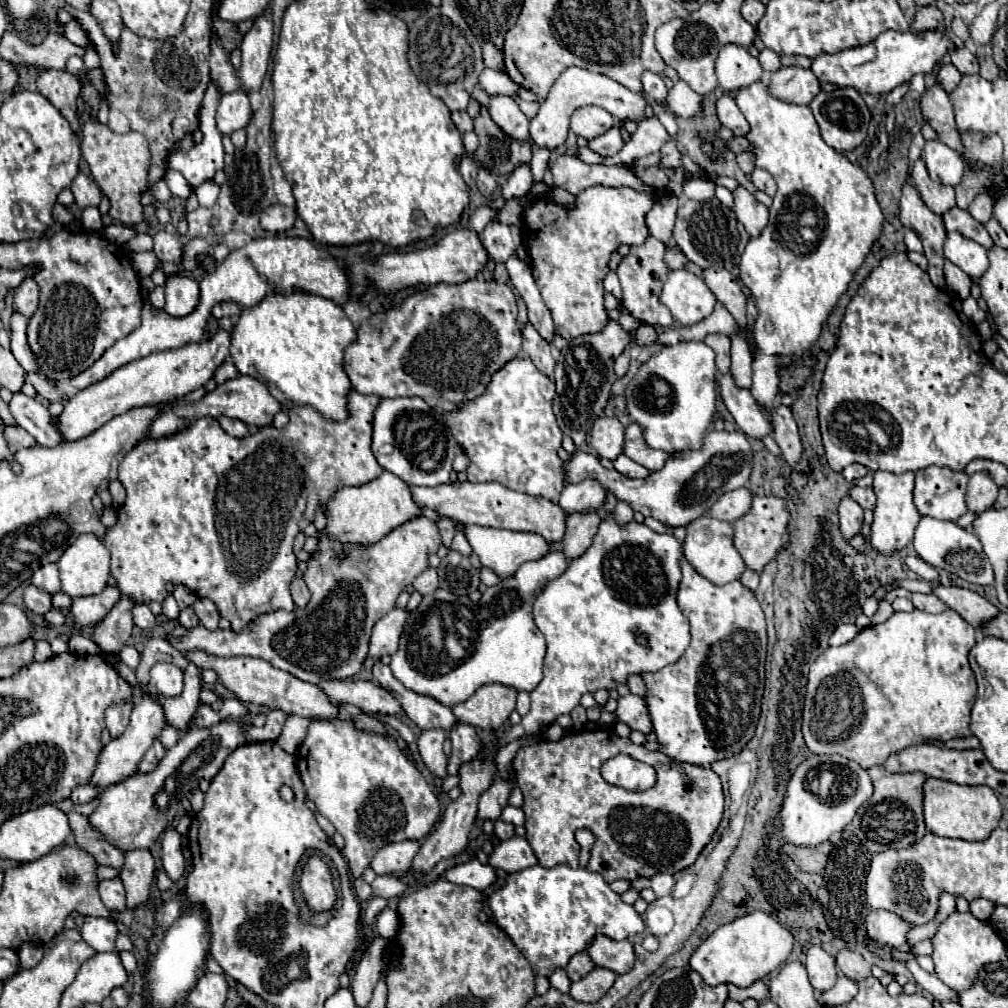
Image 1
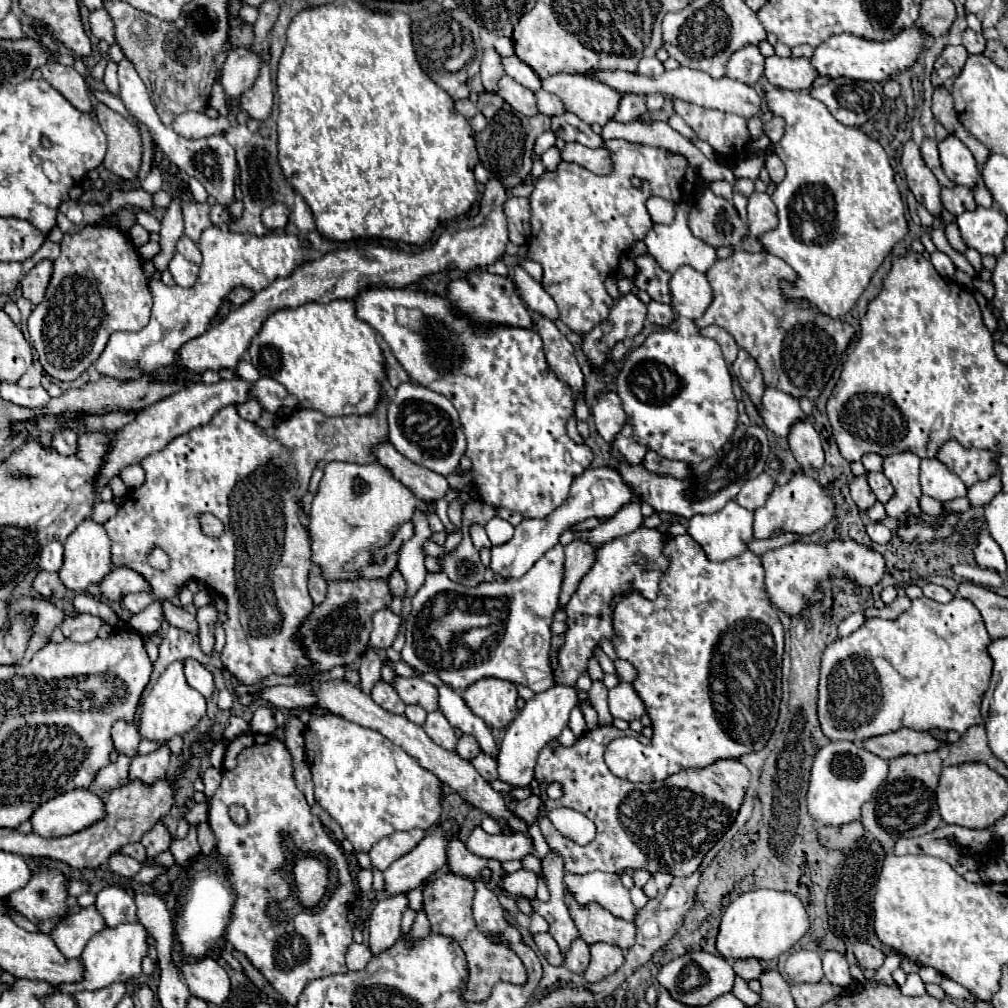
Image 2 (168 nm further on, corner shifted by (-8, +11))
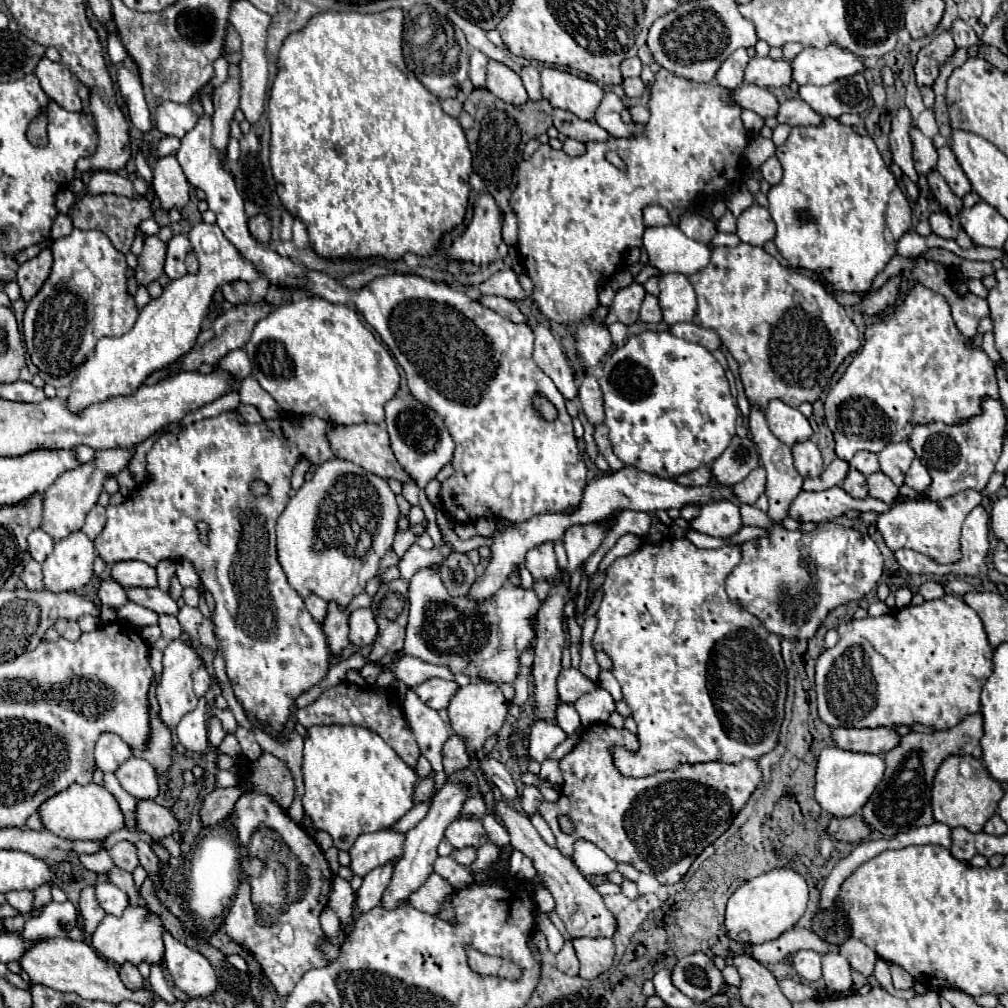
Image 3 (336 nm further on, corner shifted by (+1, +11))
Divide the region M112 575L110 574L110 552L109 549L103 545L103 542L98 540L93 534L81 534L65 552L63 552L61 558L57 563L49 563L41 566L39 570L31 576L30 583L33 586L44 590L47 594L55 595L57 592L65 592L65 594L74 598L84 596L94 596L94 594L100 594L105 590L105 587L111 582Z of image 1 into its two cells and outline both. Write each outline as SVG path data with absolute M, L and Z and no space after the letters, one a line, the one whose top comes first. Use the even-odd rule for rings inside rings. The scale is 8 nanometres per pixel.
M81 534L59 558L61 591L74 598L94 596L105 590L111 582L110 552L93 534Z
M49 563L41 566L39 570L31 576L29 581L33 586L44 590L47 594L55 595L61 591L60 572L57 563Z

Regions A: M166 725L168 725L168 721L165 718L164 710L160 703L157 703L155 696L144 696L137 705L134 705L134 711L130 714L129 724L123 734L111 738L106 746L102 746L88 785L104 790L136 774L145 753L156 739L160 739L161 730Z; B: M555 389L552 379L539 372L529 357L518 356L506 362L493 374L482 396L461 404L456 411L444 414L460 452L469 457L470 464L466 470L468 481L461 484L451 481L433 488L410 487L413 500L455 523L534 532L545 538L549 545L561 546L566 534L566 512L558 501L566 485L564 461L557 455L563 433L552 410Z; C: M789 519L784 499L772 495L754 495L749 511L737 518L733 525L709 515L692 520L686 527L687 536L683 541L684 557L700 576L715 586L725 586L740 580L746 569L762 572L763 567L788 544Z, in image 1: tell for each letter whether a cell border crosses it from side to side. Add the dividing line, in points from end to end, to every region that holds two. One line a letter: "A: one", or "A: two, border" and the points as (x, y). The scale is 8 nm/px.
A: one
B: two, border (467, 481), (498, 481), (511, 489), (546, 497), (557, 503)
C: two, border (733, 525), (732, 546), (739, 554), (746, 568)

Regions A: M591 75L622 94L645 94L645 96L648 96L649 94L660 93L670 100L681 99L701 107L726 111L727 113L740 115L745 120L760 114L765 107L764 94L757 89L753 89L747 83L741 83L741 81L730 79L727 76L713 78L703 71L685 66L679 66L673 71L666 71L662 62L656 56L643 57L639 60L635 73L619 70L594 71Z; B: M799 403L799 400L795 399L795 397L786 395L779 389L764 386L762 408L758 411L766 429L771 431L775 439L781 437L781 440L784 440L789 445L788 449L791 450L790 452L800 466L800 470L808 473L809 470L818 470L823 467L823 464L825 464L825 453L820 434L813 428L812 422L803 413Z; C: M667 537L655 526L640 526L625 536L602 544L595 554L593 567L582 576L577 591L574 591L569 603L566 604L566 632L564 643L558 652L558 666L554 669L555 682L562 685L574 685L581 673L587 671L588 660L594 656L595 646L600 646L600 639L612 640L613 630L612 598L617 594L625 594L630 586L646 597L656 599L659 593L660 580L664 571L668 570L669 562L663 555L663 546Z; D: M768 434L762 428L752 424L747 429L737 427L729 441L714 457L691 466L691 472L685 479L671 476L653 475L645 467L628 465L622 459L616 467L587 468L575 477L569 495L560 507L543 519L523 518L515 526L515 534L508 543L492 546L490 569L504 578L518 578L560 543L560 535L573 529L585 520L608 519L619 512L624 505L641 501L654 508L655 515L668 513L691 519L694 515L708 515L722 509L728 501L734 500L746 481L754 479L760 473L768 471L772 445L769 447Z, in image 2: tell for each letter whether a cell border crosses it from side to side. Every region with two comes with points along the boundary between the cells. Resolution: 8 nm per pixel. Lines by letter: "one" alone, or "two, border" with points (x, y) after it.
A: two, border (665, 71), (654, 77), (635, 72)
B: two, border (807, 418), (799, 420), (784, 439)
C: one
D: two, border (615, 467), (623, 481), (638, 494), (641, 500)

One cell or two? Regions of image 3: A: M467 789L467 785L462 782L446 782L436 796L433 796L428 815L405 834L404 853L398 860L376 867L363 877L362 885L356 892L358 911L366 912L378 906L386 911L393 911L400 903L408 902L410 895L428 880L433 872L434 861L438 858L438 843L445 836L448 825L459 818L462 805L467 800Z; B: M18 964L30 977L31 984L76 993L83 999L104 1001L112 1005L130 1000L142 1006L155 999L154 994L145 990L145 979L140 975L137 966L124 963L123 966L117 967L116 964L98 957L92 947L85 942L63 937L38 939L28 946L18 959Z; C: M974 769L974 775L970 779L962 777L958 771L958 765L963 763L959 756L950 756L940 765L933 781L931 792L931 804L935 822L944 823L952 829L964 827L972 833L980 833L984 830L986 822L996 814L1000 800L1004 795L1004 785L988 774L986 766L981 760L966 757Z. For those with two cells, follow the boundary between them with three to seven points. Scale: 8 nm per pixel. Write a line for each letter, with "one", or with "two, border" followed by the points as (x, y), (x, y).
A: two, border (395, 860), (391, 878), (381, 895), (379, 905)
B: two, border (118, 967), (116, 970), (119, 978), (127, 988), (134, 991), (143, 988)
C: one

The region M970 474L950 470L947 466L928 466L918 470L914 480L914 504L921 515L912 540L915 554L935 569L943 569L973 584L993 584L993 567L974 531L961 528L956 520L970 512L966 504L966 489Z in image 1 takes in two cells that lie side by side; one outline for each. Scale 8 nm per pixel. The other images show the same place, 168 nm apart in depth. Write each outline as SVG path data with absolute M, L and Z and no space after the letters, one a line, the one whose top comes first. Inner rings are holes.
M928 466L918 470L914 480L914 504L919 515L937 520L956 522L958 518L970 512L966 504L966 489L970 474L966 471L950 470L947 466Z
M922 516L912 540L915 554L935 569L943 569L973 584L993 584L993 567L974 531L961 528L956 522Z

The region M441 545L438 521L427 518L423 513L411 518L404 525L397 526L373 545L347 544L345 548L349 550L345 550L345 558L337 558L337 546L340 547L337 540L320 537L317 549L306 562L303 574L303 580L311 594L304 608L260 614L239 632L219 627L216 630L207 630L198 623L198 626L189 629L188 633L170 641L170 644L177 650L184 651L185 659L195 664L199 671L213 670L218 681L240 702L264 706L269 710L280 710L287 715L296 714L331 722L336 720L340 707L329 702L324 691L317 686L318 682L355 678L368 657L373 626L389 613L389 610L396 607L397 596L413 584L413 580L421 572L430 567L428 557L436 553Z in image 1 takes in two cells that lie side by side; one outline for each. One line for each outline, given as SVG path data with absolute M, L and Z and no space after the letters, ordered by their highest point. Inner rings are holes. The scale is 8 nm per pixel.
M420 514L373 545L347 544L345 558L337 558L337 540L320 537L317 549L306 562L303 580L311 597L304 608L260 614L239 632L233 629L207 630L198 626L170 641L177 650L203 650L206 654L231 658L262 658L303 682L355 678L368 657L373 626L396 607L397 596L413 584L429 566L428 557L442 545L438 521Z
M197 649L188 650L188 652L184 652L184 655L189 663L195 664L199 668L199 671L213 670L218 676L218 681L240 702L264 706L269 710L280 710L287 715L296 714L296 716L328 720L329 722L336 720L340 707L333 706L320 687L310 684L310 682L303 682L289 672L274 668L262 658L247 656L222 658L222 656L206 654L205 651Z

